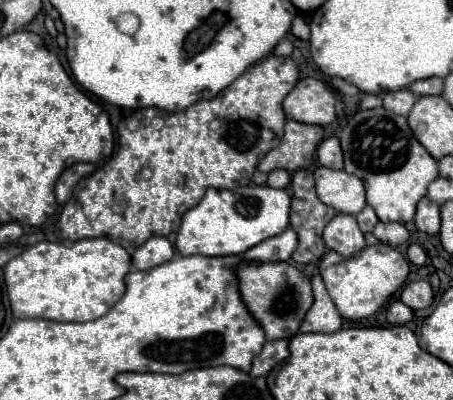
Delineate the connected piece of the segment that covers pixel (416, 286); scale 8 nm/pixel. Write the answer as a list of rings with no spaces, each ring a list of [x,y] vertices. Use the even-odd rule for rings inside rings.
[[[418,280],[418,282],[410,282],[402,288],[400,292],[400,300],[410,306],[412,310],[422,310],[428,308],[434,302],[434,292],[430,282],[426,280]]]

